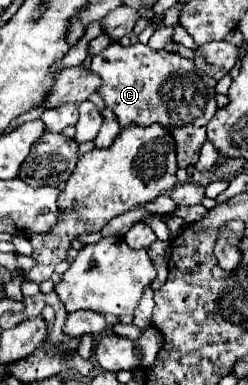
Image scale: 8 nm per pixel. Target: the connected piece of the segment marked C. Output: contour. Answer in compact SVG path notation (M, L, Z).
M116 42L116 44L110 44L102 54L92 58L90 70L96 76L100 76L102 82L98 86L98 94L102 96L106 108L114 112L120 128L126 128L130 124L136 124L142 128L152 124L162 124L168 130L168 134L174 138L178 166L188 168L198 162L200 148L206 142L206 126L218 106L214 100L216 82L210 76L204 76L204 72L200 72L192 60L186 60L180 54L170 54L166 50L152 50L150 46L140 42L132 46L122 46Z

